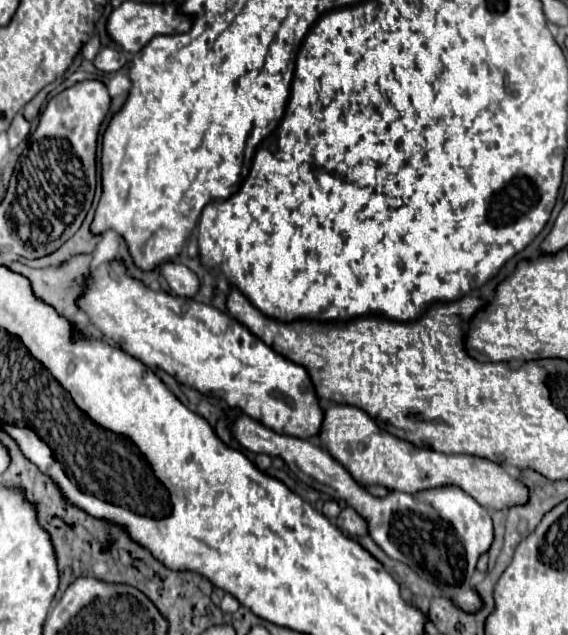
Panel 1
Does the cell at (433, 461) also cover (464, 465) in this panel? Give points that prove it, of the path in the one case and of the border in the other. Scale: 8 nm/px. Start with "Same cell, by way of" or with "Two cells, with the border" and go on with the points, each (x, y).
Same cell, by way of (449, 465)

